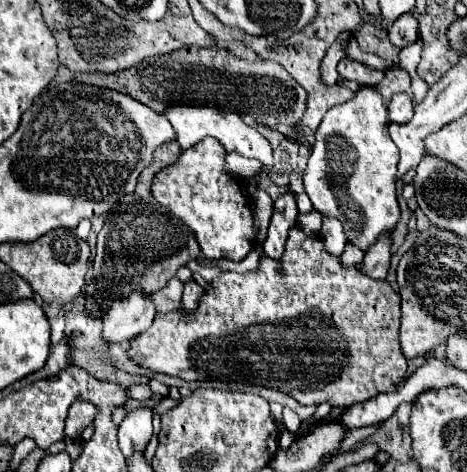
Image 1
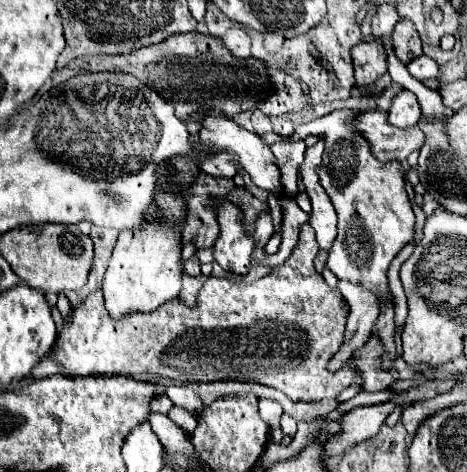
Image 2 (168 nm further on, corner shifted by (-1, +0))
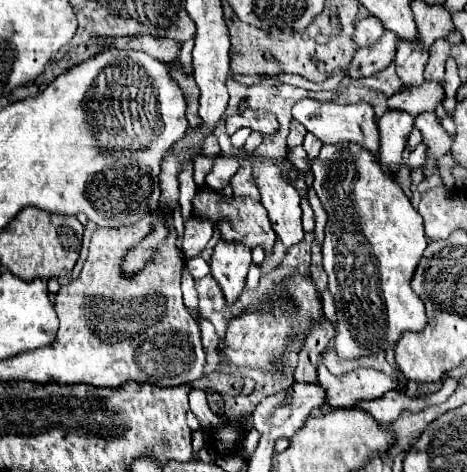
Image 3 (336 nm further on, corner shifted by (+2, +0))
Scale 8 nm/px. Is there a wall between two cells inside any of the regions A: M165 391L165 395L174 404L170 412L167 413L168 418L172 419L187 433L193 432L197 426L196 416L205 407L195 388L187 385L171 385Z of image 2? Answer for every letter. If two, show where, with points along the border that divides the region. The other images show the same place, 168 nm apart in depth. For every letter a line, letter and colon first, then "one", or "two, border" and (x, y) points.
A: two, border (174, 405), (184, 406), (195, 417)

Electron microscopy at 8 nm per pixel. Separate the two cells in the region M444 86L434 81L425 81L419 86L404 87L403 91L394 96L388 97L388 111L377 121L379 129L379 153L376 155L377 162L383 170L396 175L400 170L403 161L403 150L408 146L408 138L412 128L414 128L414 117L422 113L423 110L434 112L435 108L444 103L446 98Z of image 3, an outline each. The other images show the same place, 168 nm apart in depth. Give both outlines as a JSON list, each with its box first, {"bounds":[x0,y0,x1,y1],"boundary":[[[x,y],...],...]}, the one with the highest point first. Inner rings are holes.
[{"bounds":[388,81,446,117],"boundary":[[[425,81],[419,86],[404,87],[403,91],[388,97],[388,110],[399,110],[412,114],[413,117],[423,110],[434,112],[446,98],[444,86],[434,81]]]},{"bounds":[377,110,414,175],"boundary":[[[388,110],[377,121],[379,129],[379,153],[377,162],[383,170],[396,175],[403,161],[403,150],[408,146],[408,138],[414,128],[412,114],[399,110]]]}]

